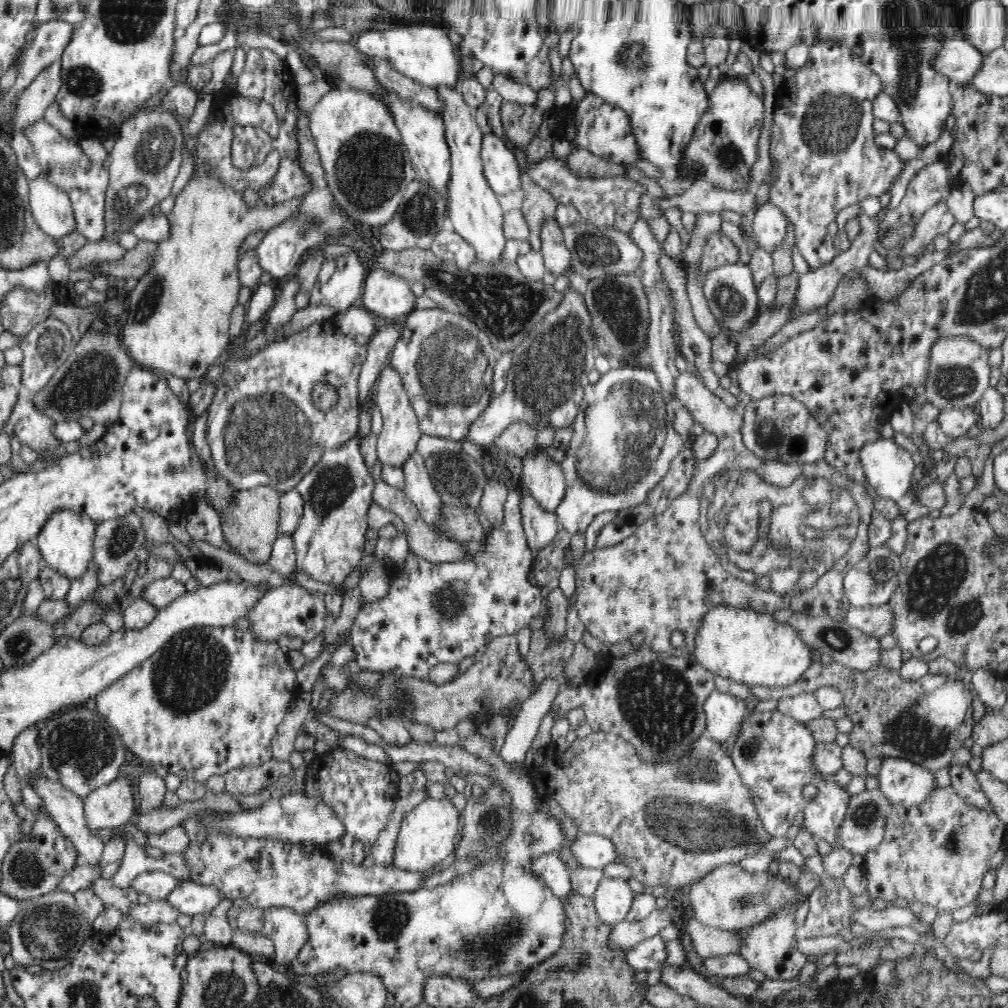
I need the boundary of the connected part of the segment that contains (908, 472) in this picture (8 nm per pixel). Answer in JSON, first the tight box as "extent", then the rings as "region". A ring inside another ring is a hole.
{"extent":[860,440,916,502],"region":[[[894,440],[867,443],[860,450],[860,459],[867,484],[874,487],[877,497],[898,502],[910,490],[916,457]]]}

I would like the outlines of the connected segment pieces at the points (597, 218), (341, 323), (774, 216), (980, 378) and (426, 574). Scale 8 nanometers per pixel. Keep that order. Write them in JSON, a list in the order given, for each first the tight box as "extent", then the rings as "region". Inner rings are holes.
[{"extent":[512,146,646,233],"region":[[[512,146],[514,157],[518,159],[520,169],[527,169],[528,176],[557,200],[558,203],[572,205],[578,209],[582,220],[595,224],[597,227],[608,227],[620,232],[629,233],[634,223],[640,218],[639,202],[646,187],[640,182],[626,179],[625,176],[584,178],[578,177],[569,171],[567,164],[560,160],[542,160],[538,164],[527,162],[521,147]]]},{"extent":[333,305,379,338],"region":[[[361,305],[340,311],[333,319],[342,334],[349,335],[356,332],[363,334],[366,338],[376,333],[379,323],[379,319]]]},{"extent":[752,202,789,251],"region":[[[770,202],[764,203],[752,214],[752,232],[755,242],[766,251],[772,251],[782,244],[787,235],[789,220],[787,216]]]},{"extent":[926,336,991,410],"region":[[[952,336],[940,338],[932,344],[929,355],[929,370],[926,379],[926,393],[928,404],[939,410],[949,408],[973,407],[989,388],[991,365],[988,362],[989,350],[980,346],[967,336]]]},{"extent":[351,486,544,680],"region":[[[521,486],[511,489],[507,500],[505,503],[505,515],[504,520],[500,526],[493,526],[489,533],[484,534],[484,539],[480,544],[479,553],[468,554],[464,560],[458,560],[458,562],[440,562],[440,564],[432,564],[428,562],[425,558],[420,558],[418,555],[408,552],[408,556],[402,560],[403,566],[405,566],[405,571],[397,574],[393,572],[390,580],[390,590],[384,598],[380,598],[378,602],[365,603],[362,608],[358,611],[356,618],[351,628],[351,637],[352,637],[352,646],[355,652],[355,668],[359,669],[369,669],[374,671],[392,671],[402,674],[406,677],[414,677],[417,679],[426,680],[428,670],[430,670],[435,664],[445,663],[445,662],[460,662],[460,660],[466,658],[466,656],[479,656],[481,653],[486,651],[488,644],[492,642],[494,638],[499,636],[508,636],[516,635],[520,628],[527,626],[534,618],[534,616],[539,616],[540,608],[544,605],[544,599],[541,596],[541,587],[537,584],[532,585],[528,579],[526,579],[526,574],[528,572],[533,573],[533,561],[535,554],[530,550],[530,547],[527,545],[527,538],[525,530],[523,529],[522,524],[522,514],[520,511],[520,504],[522,503],[523,494],[525,491]]]}]

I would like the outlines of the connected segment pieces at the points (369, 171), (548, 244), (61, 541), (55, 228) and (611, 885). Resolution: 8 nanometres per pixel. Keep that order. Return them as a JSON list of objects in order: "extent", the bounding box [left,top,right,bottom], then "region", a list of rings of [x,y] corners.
[{"extent":[308,87,415,226],"region":[[[342,87],[333,88],[324,94],[308,117],[327,186],[339,206],[352,220],[374,226],[390,222],[404,198],[406,186],[415,178],[409,152],[402,144],[392,111],[367,92]]]},{"extent":[541,219,573,277],"region":[[[556,219],[543,223],[541,233],[541,253],[548,272],[555,277],[562,276],[566,268],[573,263],[573,258],[565,245],[560,225]]]},{"extent":[36,511,97,580],"region":[[[57,511],[50,516],[36,538],[41,556],[50,567],[70,580],[82,576],[92,561],[96,527],[97,523],[90,517],[80,516],[74,511]]]},{"extent":[29,176,76,240],"region":[[[45,176],[29,180],[29,203],[36,224],[47,235],[60,240],[76,231],[68,194]]]},{"extent":[593,878,634,926],"region":[[[602,878],[593,896],[600,920],[609,926],[625,921],[634,903],[634,894],[627,881]]]}]

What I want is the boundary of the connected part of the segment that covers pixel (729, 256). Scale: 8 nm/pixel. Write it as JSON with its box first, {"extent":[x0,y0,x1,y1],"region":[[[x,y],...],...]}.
{"extent":[698,230,739,276],"region":[[[721,230],[708,236],[705,248],[702,250],[702,258],[698,262],[698,269],[702,271],[702,276],[714,270],[718,266],[725,264],[735,264],[739,262],[739,250]]]}

